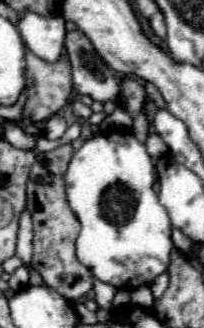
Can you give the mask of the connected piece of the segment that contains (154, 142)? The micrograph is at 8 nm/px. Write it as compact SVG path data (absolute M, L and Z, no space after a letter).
M152 133L152 135L148 135L148 139L146 139L146 147L148 147L148 153L154 157L154 159L158 159L158 157L164 157L166 153L168 153L168 147L166 147L166 143L156 135L156 133Z

